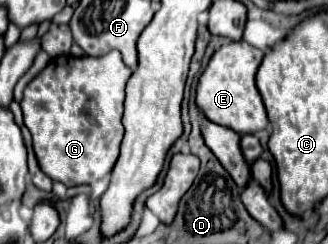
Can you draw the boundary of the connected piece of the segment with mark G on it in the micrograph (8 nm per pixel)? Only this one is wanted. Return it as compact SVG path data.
M109 51L101 57L73 57L59 55L49 61L49 65L25 87L21 109L23 121L33 137L33 151L37 155L41 171L53 181L61 181L67 187L89 185L103 179L115 165L119 157L119 145L123 139L123 101L125 85L133 71L121 61L119 51Z

